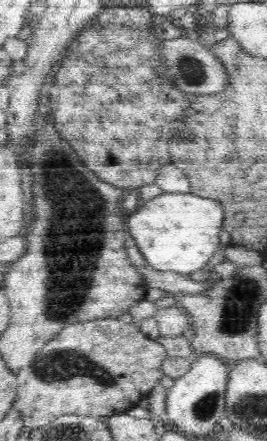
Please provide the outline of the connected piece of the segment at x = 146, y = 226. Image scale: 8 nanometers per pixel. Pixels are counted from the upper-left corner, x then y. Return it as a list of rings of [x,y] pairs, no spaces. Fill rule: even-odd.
[[[163,192],[135,209],[127,221],[127,229],[149,266],[157,271],[188,275],[203,269],[209,263],[209,257],[222,247],[219,233],[223,220],[222,205],[213,198]]]

